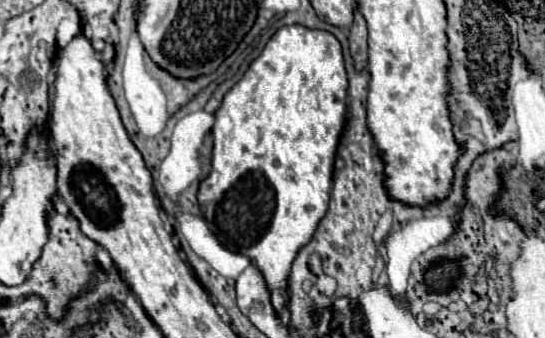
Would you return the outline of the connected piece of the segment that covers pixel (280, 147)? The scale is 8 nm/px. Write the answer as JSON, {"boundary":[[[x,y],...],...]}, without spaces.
{"boundary":[[[284,26],[270,38],[264,52],[250,64],[250,68],[246,70],[242,80],[224,96],[224,100],[216,112],[216,122],[212,128],[212,138],[214,138],[212,170],[198,184],[200,210],[202,210],[202,216],[204,216],[210,232],[216,234],[218,240],[224,246],[228,246],[232,252],[248,256],[252,260],[252,264],[262,272],[266,288],[270,292],[272,308],[276,310],[278,316],[288,312],[288,276],[290,276],[292,262],[294,262],[298,250],[310,242],[312,234],[316,232],[320,218],[328,210],[330,188],[332,188],[332,172],[334,172],[334,160],[336,160],[336,146],[340,140],[344,112],[346,112],[346,90],[348,90],[348,78],[346,78],[346,70],[344,70],[344,58],[342,58],[340,42],[330,32],[324,32],[324,30],[310,30],[304,26]]]}

